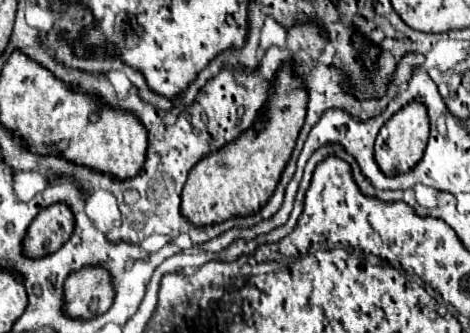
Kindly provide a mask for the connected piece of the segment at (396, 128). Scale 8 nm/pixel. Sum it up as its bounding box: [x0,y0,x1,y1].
[375,103,429,175]

